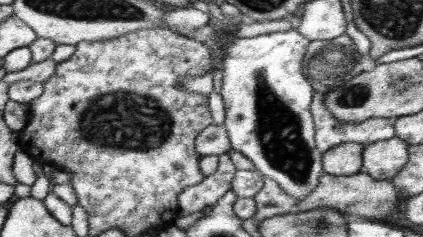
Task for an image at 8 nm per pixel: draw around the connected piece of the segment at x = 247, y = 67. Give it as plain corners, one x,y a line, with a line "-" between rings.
291,28
287,31
260,34
251,38
236,37
234,42
226,45
226,56
222,59
224,78
222,92
226,108
224,126
228,134
231,149
236,150
256,165
256,170
272,178
282,187
286,195
300,201
318,185
323,173
322,155
315,144
315,124
311,116
311,101
316,93
303,70
310,40
304,34

